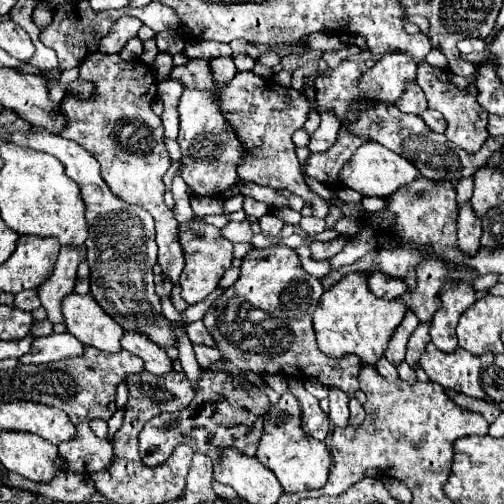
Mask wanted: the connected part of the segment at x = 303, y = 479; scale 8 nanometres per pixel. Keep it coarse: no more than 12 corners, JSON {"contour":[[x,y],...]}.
{"contour":[[280,396],[256,452],[284,492],[322,488],[328,446],[300,428],[300,404]]}

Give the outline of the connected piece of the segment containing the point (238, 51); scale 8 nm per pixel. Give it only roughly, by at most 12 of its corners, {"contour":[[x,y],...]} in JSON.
{"contour":[[232,42],[238,70],[252,70],[256,60],[246,54],[242,42]]}

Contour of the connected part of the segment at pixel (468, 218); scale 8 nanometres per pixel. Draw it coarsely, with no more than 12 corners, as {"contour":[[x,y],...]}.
{"contour":[[470,204],[458,214],[458,246],[468,258],[480,250],[482,224]]}

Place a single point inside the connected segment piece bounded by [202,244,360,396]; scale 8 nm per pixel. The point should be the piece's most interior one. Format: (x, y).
(263, 323)

